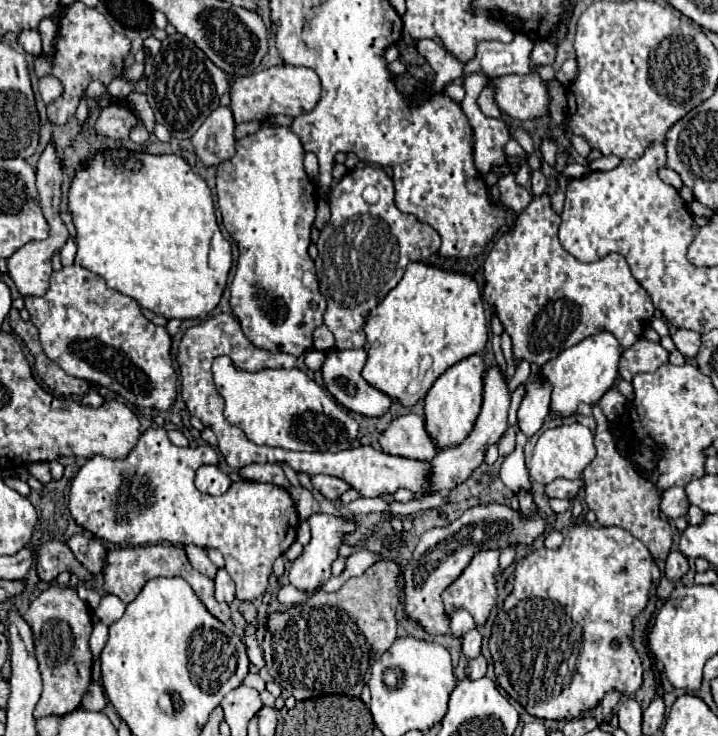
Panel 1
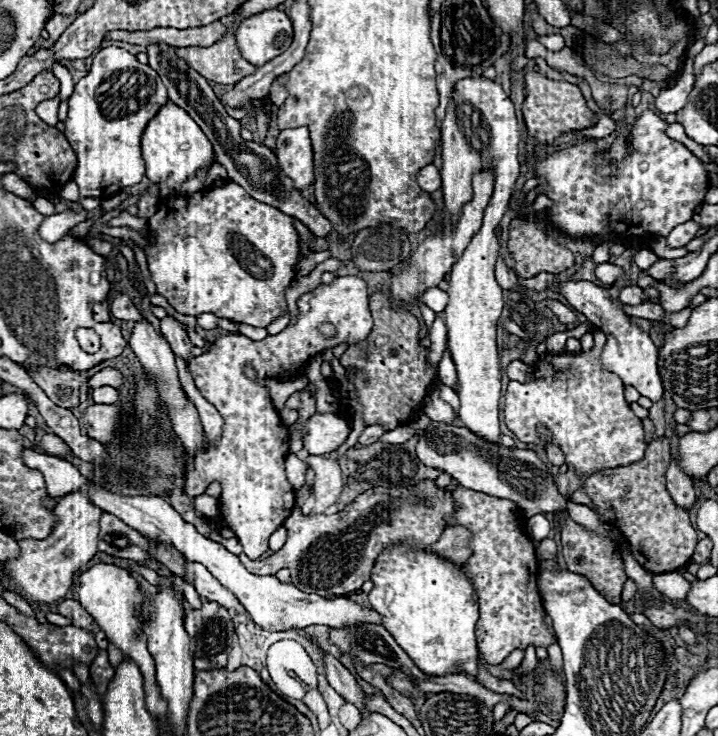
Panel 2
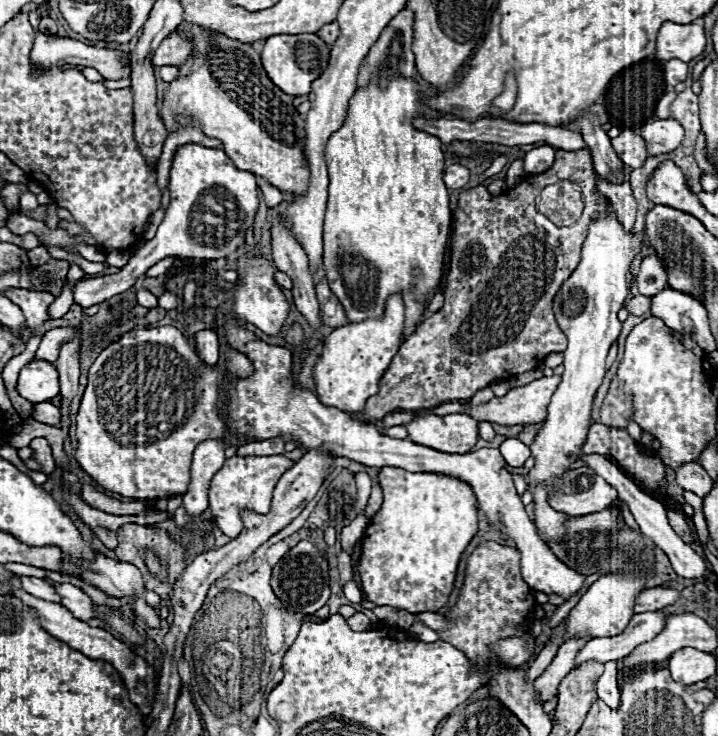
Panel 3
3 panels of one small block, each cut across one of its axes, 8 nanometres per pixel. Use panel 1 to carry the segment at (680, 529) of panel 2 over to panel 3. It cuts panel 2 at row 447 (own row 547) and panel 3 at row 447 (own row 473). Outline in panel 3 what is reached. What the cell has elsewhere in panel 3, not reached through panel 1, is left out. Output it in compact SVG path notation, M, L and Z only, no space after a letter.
M592 424L588 440L582 448L584 454L610 454L610 458L626 470L634 480L642 482L650 492L660 488L664 480L664 462L654 454L638 446L626 432L626 428L610 428L604 424Z

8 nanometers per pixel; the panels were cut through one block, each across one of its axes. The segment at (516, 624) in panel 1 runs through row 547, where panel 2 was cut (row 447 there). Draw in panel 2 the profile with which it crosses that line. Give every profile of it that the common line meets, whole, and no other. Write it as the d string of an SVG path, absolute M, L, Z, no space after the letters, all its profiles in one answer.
M594 332L594 348L586 354L546 354L534 364L528 384L510 382L504 400L504 422L518 440L528 444L544 444L536 436L536 426L546 426L552 432L566 456L566 466L578 476L590 476L600 468L628 466L644 458L646 442L640 418L634 416L624 400L622 380L604 370L600 354L606 336Z

